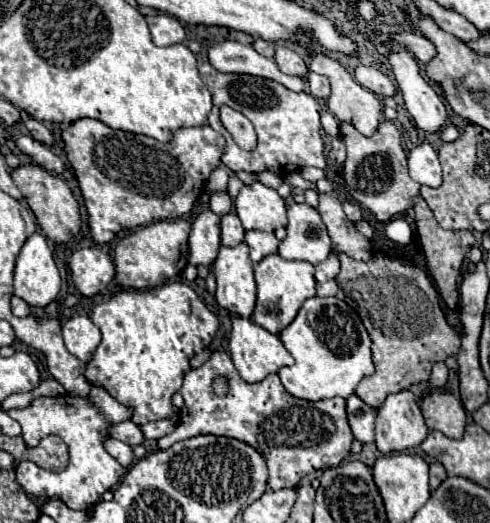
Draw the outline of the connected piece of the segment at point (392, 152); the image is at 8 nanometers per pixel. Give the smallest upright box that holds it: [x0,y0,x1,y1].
[339,122,421,222]

